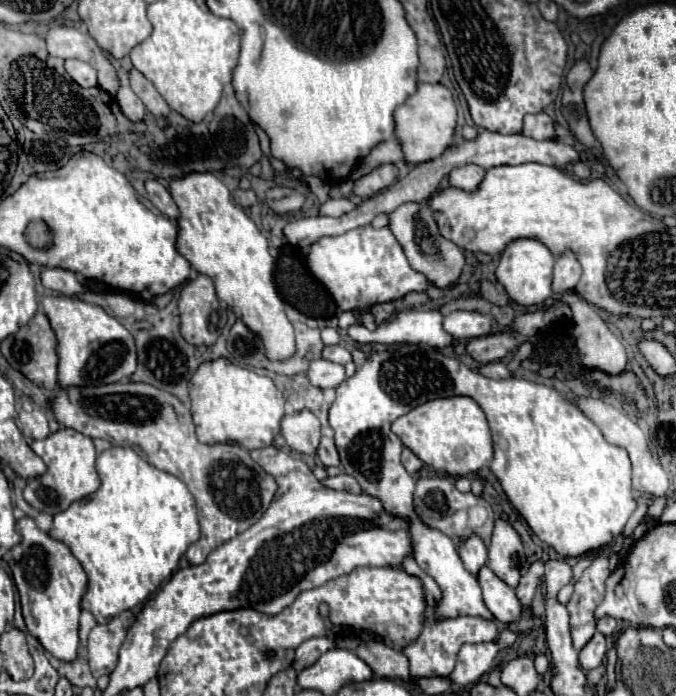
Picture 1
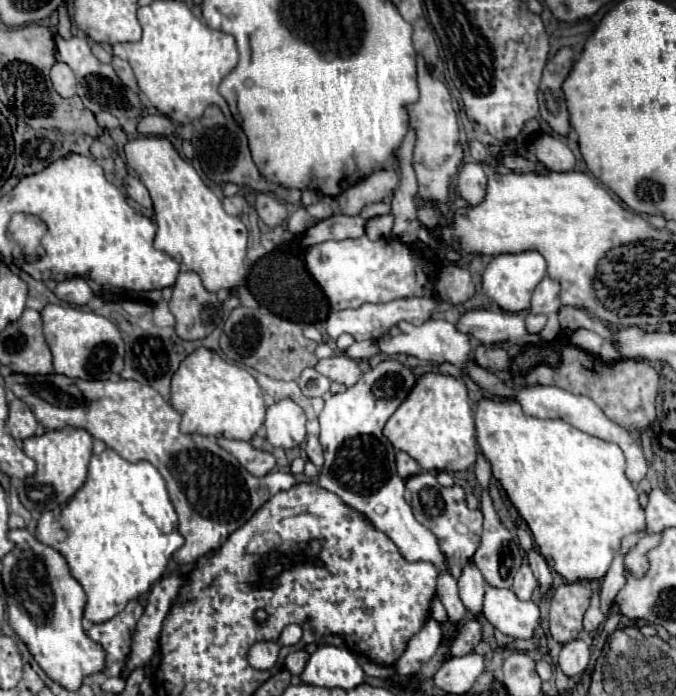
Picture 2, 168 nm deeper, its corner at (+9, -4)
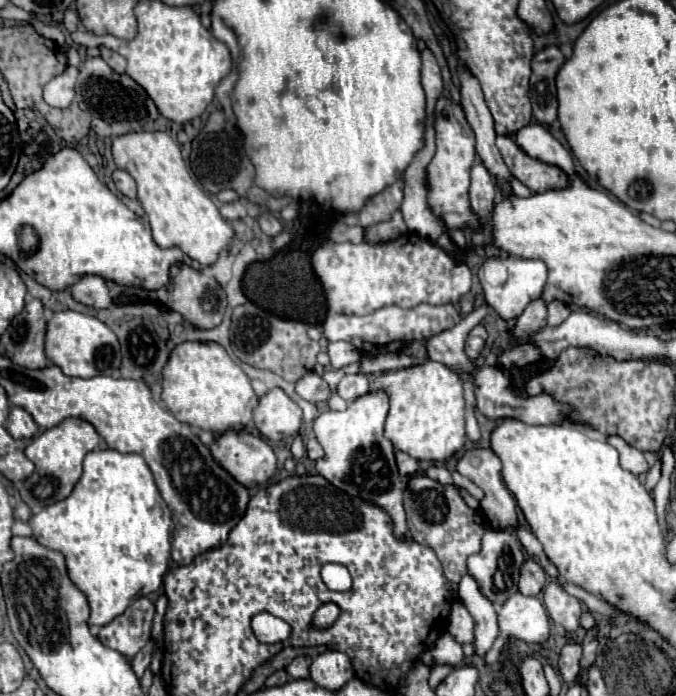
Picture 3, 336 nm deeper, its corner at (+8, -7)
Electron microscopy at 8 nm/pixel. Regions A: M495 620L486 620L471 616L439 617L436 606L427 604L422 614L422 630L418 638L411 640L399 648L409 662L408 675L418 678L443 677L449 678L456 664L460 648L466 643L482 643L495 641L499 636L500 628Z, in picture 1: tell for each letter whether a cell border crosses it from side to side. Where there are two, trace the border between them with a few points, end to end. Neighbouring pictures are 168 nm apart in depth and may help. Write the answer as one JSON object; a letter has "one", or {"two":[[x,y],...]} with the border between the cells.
{"A":"one"}

